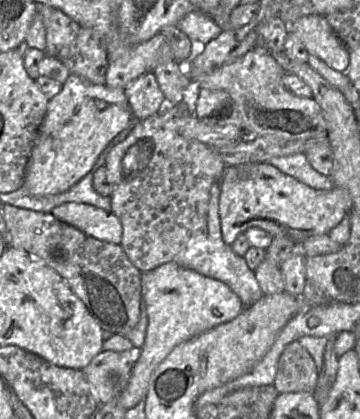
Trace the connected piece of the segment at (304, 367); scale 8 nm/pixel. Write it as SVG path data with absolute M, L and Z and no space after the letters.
M299 341L286 345L277 365L274 386L279 394L307 392L313 394L317 385L318 370L309 352Z

